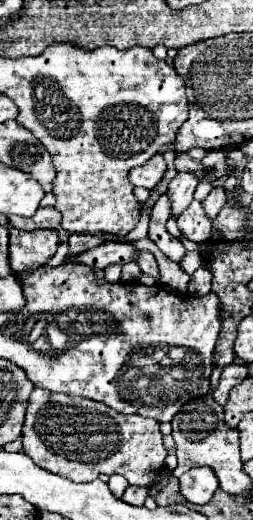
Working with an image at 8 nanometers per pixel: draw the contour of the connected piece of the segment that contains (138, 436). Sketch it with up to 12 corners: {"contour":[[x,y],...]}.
{"contour":[[34,389],[24,453],[78,483],[150,487],[158,421]]}

